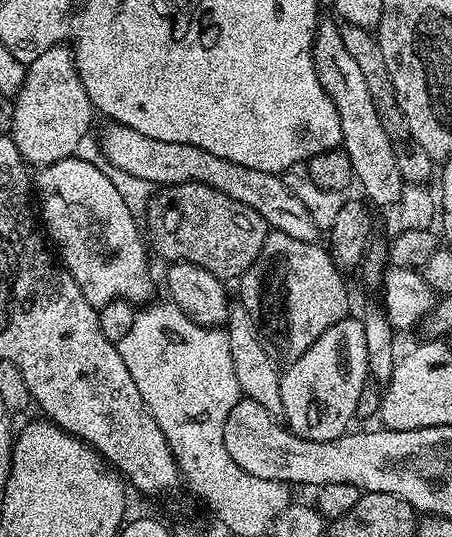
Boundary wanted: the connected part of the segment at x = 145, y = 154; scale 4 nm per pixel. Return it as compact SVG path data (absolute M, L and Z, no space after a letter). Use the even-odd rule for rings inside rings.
M112 121L110 125L111 127L104 134L101 134L103 155L117 168L121 168L121 172L129 172L129 176L141 176L141 180L150 182L159 188L180 186L182 182L200 182L217 192L225 192L225 196L229 196L235 202L240 202L249 208L253 208L253 212L257 212L267 221L271 230L285 232L287 236L293 236L295 240L305 240L306 242L320 241L321 231L319 225L313 220L313 216L309 216L309 208L305 208L305 204L301 204L301 200L297 200L295 193L287 187L286 181L278 173L270 170L258 170L257 168L245 168L243 162L221 160L219 154L205 152L203 146L173 144L170 138L141 136L139 130L129 128L121 122Z

